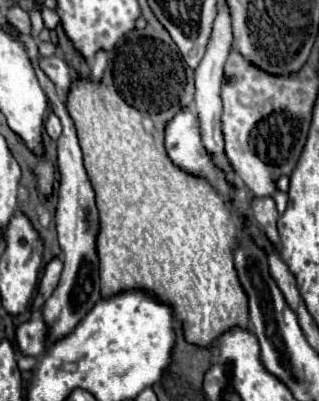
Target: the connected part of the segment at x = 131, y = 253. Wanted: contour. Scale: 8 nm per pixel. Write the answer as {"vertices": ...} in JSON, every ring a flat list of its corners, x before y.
{"vertices":[[149,16,147,26,133,32,117,48,103,78,93,82,93,78,75,74,73,88,69,88,65,100,81,144,85,172,97,196,101,224,101,232,97,234,101,294,113,296,129,288,147,288,159,300,169,302,175,308,175,318,183,322,187,342,209,346,227,328,245,328,249,308,247,294,243,292,233,266,233,248,239,238,239,226,231,208,205,178,193,176,173,164,165,150,165,126,181,108,193,104,193,94,193,74,181,58,177,44,171,40,169,32]]}

